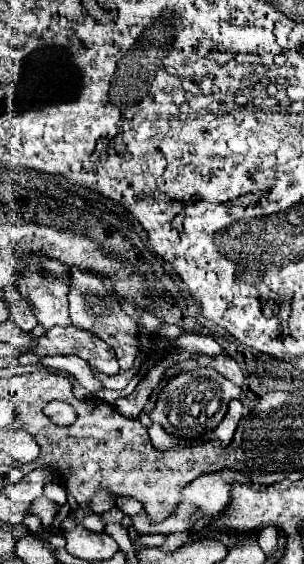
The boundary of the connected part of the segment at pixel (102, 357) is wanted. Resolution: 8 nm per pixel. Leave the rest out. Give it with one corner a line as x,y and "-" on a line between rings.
52,327
31,347
18,348
20,355
25,352
38,355
72,355
76,353
88,365
96,367
104,375
116,375
120,371
114,349
98,339
94,333
80,327

